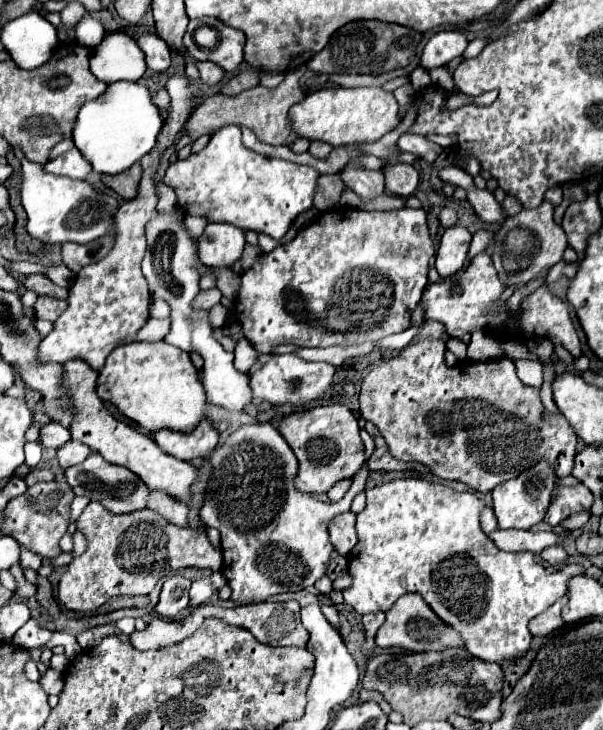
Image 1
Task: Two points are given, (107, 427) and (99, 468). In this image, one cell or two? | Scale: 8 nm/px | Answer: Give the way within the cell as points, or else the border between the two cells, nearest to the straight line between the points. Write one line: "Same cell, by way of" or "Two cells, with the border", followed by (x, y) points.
Two cells, with the border (93, 451), (101, 454), (110, 464), (123, 466), (130, 470), (130, 472), (137, 474), (151, 491)

